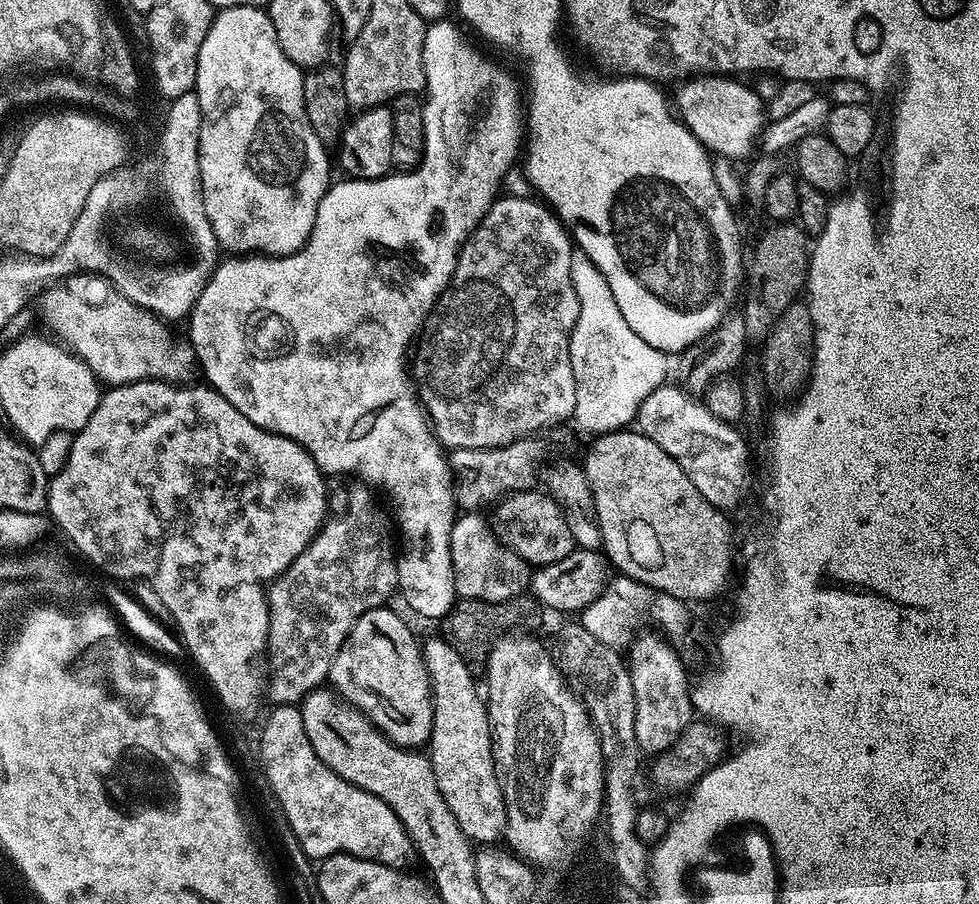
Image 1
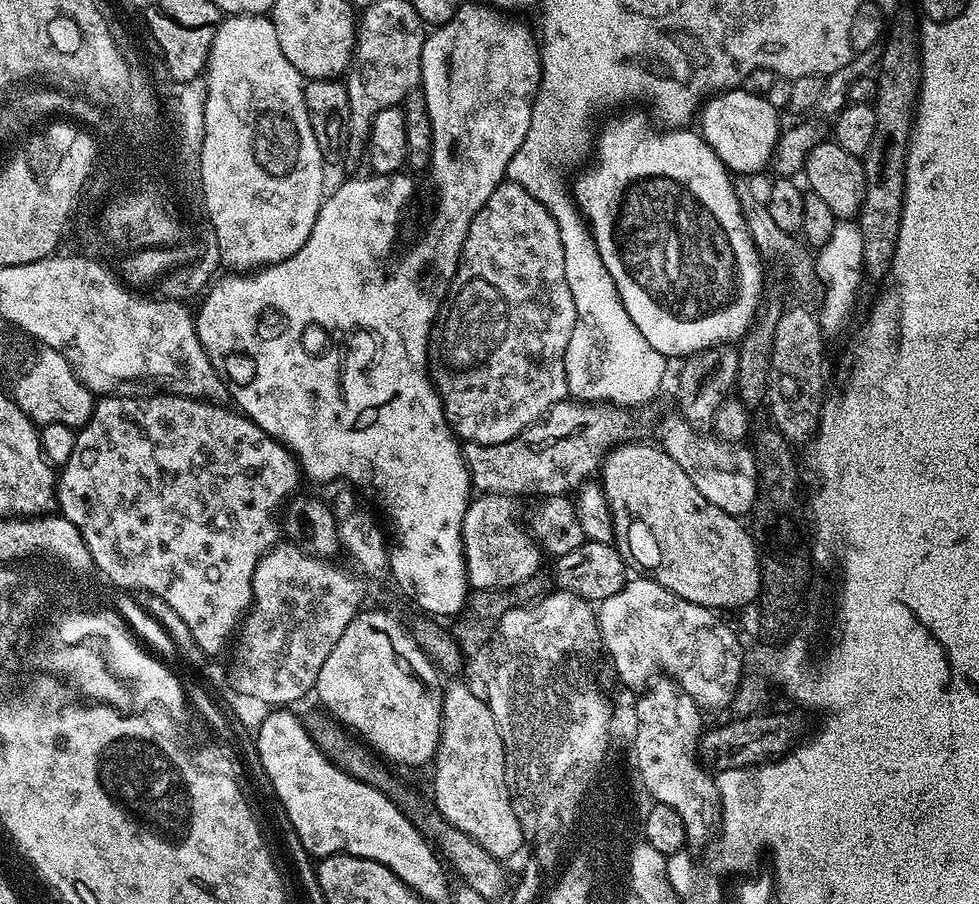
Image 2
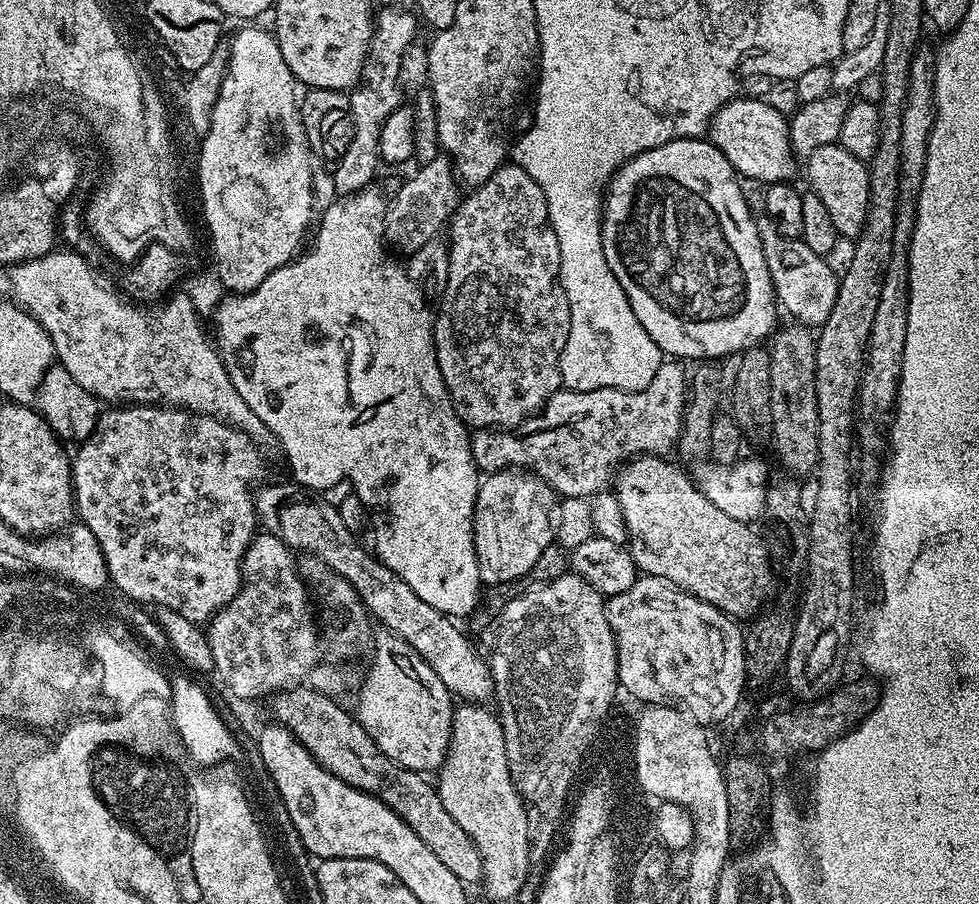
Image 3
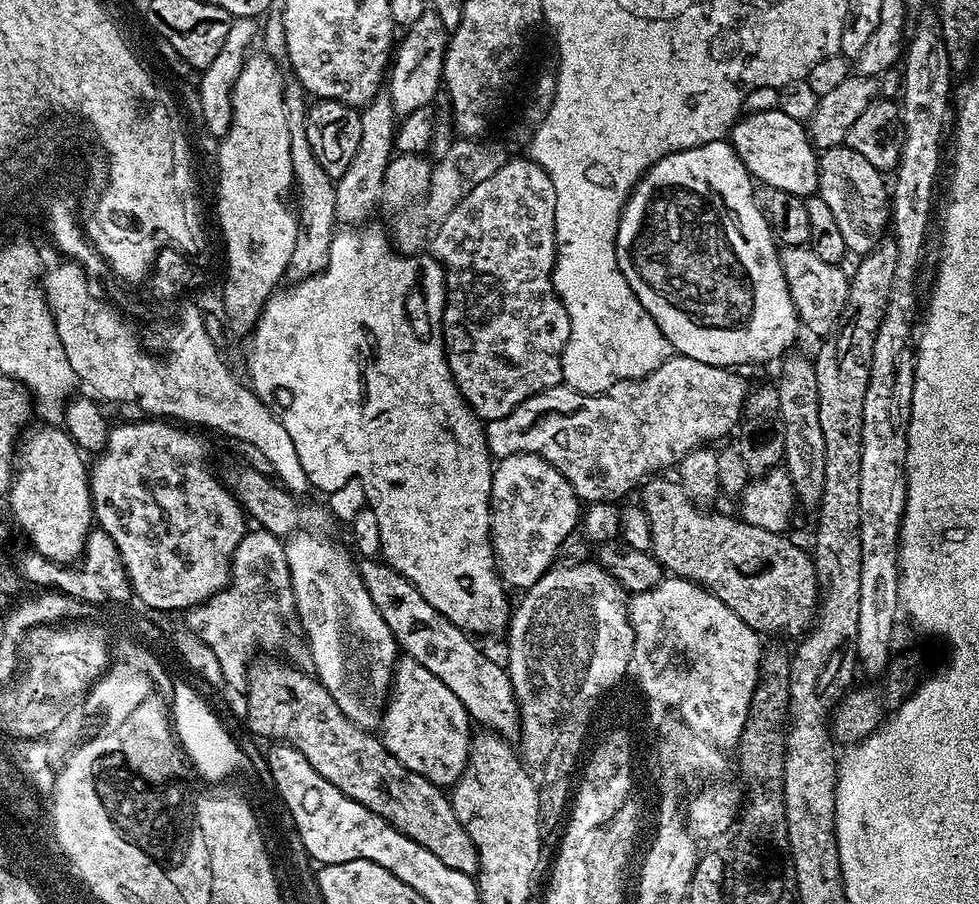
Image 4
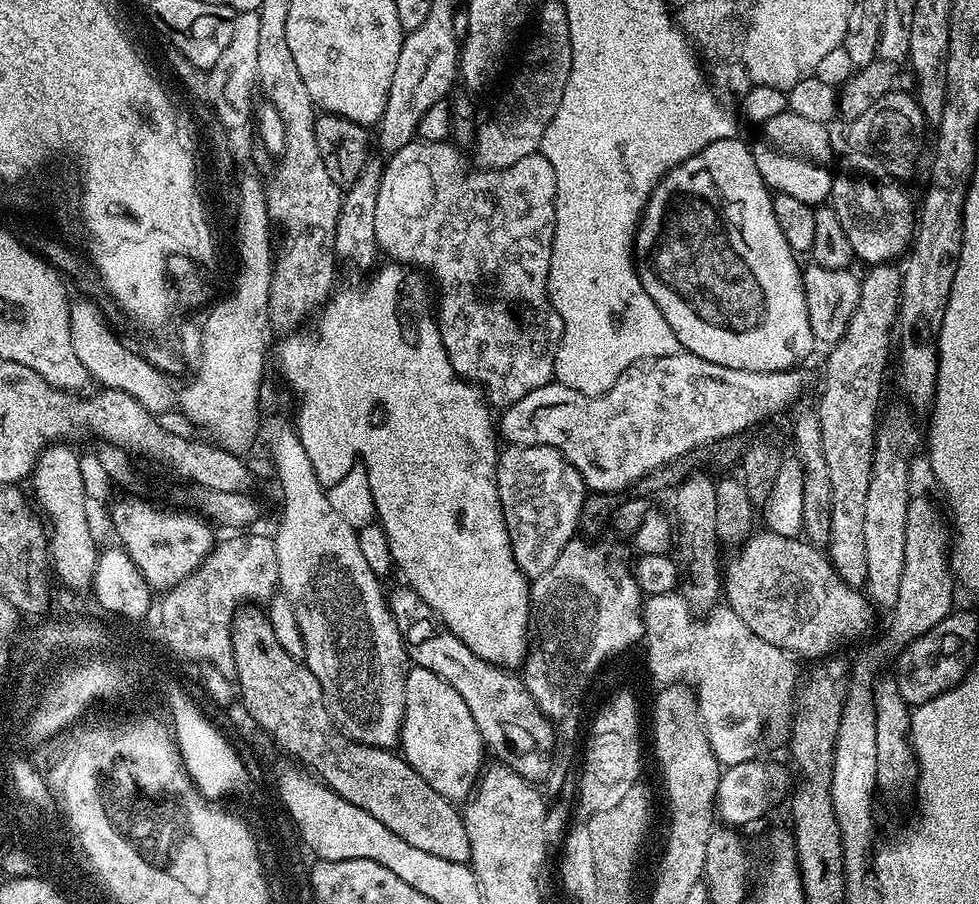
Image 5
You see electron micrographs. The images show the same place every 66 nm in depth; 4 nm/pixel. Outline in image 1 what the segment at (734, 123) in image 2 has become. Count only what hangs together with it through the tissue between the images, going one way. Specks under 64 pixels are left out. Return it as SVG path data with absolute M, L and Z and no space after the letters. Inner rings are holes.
M720 74L690 78L679 85L680 93L676 100L674 96L674 104L679 119L697 136L709 153L740 162L743 156L753 155L752 147L757 147L761 139L761 133L766 127L766 104L763 99L760 101L754 89L736 80L739 79L725 78Z

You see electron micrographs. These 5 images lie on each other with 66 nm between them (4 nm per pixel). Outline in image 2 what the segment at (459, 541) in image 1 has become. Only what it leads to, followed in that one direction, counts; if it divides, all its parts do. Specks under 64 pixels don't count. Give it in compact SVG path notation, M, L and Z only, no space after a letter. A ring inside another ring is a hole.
M480 494L469 503L466 518L462 522L464 561L467 566L468 583L475 591L507 590L519 584L528 584L531 576L540 568L541 549L526 531L525 525L516 521L517 501L511 496Z

